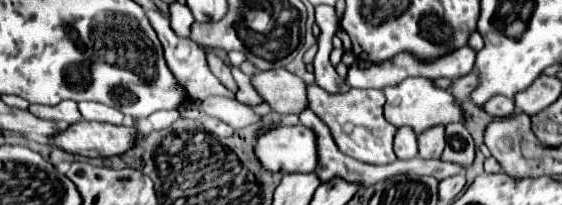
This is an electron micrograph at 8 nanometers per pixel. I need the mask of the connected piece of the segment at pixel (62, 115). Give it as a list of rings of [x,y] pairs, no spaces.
[[[62,101],[54,107],[46,107],[46,105],[30,105],[28,111],[40,119],[50,119],[50,121],[62,121],[64,125],[72,125],[80,121],[80,111],[78,105],[72,101]]]

